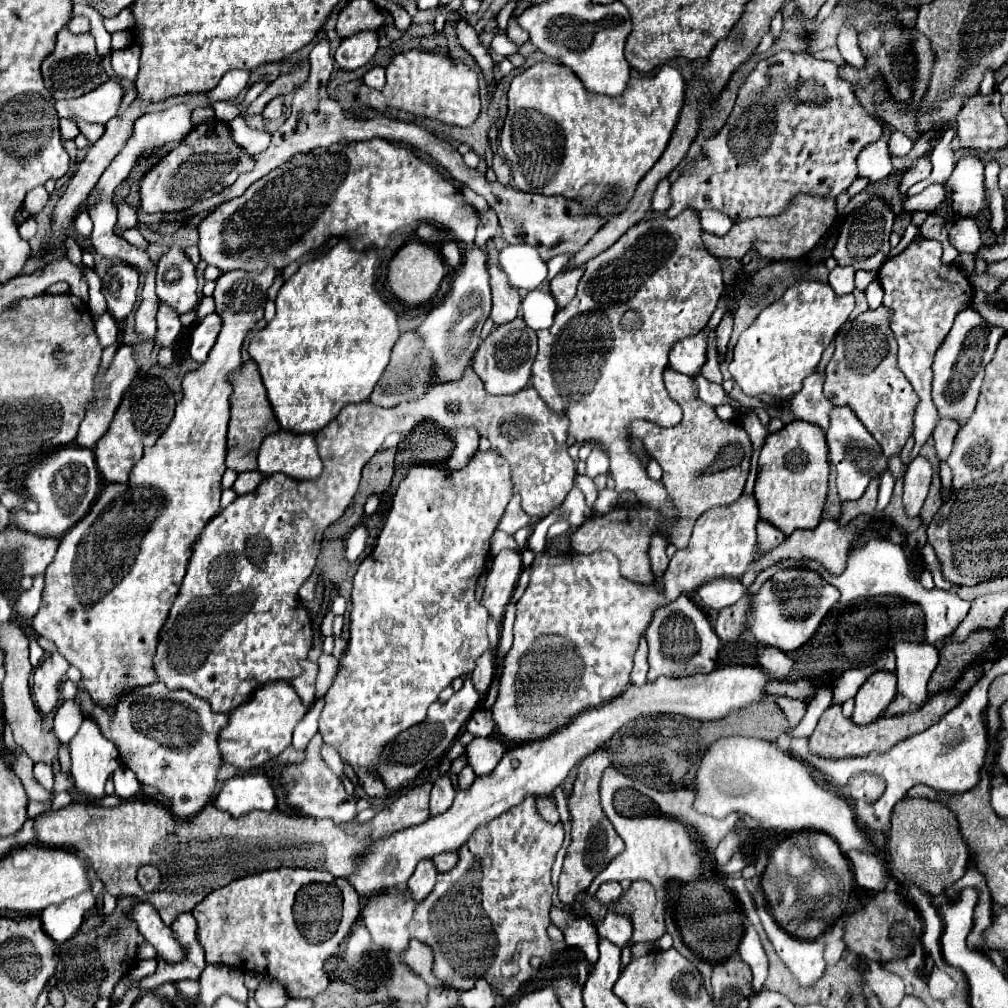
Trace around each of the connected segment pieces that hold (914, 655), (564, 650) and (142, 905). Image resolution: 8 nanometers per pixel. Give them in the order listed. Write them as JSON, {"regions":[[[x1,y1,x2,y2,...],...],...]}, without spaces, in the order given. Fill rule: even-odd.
{"regions":[[[903,640,901,644,895,646,893,652,895,652,895,658,897,658,895,674,897,674,897,690,899,690,899,694,909,698,911,704,921,706,927,700,927,680,929,680,931,672,937,666,937,648,933,644]],[[745,492,731,506,717,506,707,510,703,516,697,518,689,546,677,550,675,556,669,560,669,566,663,572,661,580,657,580,655,576,649,584,639,584,623,578,619,572,617,556,609,552,593,552,587,556,575,552,565,552,559,556,547,556,547,554,537,556,533,562,529,586,517,602,515,640,503,660,499,698,495,700,491,710,497,736,513,744,541,740,557,732,559,728,571,724,571,720,583,710,597,708,609,702,611,698,617,698,621,692,625,692,625,688,629,686,629,674,633,666,633,654,637,650,637,640,651,622,655,608,671,604,681,594,693,594,703,584,715,578,741,578,749,570,749,566,761,572,763,568,773,566,787,558,793,560,815,558,827,570,837,574,845,566,845,556,867,522,867,516,859,516,851,520,845,528,839,528,835,520,823,520,817,528,795,530,779,546,771,548,769,552,759,552,755,530,757,516,759,516,757,498]],[[139,902,133,908,131,918,137,920,139,932,155,948,157,956,163,962,177,964,177,962,183,962,187,958,187,950,177,942,177,938,173,936,171,926,163,924,159,912,149,902]]]}

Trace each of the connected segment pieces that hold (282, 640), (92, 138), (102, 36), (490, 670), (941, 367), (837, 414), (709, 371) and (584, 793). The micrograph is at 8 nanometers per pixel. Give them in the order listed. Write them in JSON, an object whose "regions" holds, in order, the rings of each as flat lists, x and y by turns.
{"regions":[[[467,368,461,380,435,386,425,396,401,402,393,408,383,408,371,402,349,404,339,412,335,420,331,420,323,430,315,434,325,466,323,474,315,482,311,480,297,484,295,480,285,480,285,476,265,476,257,490,237,496,235,502,231,502,205,526,205,530,193,544,187,574,159,632,161,640,153,658,157,680,161,680,169,690,189,690,191,694,209,702,213,712,229,714,237,706,245,704,259,686,279,680,289,682,299,676,299,660,307,658,313,634,305,608,299,608,297,590,315,568,323,530,333,524,351,504,361,480,361,470,367,460,381,448,385,436,391,432,411,432,423,422,433,422,445,430,455,430,459,426,475,428,479,436,489,438,491,446,507,458,511,466,513,490,521,496,521,504,525,512,529,512,529,516,547,516,573,488,577,470,575,462,567,454,565,444,569,420,549,410,533,388,523,388,521,392,509,396,491,396,483,390,483,384,473,368]],[[75,120,79,130,87,136,89,142,97,142,101,138,101,132,103,132,103,126,101,124,89,124,89,122,83,122,83,120]],[[73,4,73,18,75,16,87,16,89,20,91,20,91,34,93,34,93,38,95,38,95,42,97,42,97,52,99,52,99,56,101,58,105,58,107,54,111,54,111,34,103,28,103,22,101,22,101,16,93,10,93,8,89,8,89,6,81,6,81,4]],[[489,648,481,654,481,658,477,660,477,666,473,670,473,684,477,688,477,692,487,692,491,680,493,680,493,674,495,674,495,652]],[[967,306,955,316,955,324,937,348,933,362,933,402,941,418,951,418,959,422,959,426,963,426,971,418,979,398,985,364,991,360,993,348,1003,334,1003,328,989,326,971,306]],[[833,408,831,426,827,432,827,446,831,454,829,458,831,462,835,462,837,490,841,500,859,500,871,478,879,476,887,468,887,458,881,452,881,446,875,442,875,438,865,430,865,426,849,408]],[[711,330,707,336,707,360,701,366,699,374,711,382,717,382,717,384,723,382,721,372,719,372,719,352,717,352,717,332,715,330]],[[605,746,597,748,591,756,585,756,579,762,577,780,573,784,573,792,569,796,569,812,571,812,571,846,567,848,563,870,559,876,559,898,565,904,571,904,575,896,585,892,585,888,591,884,591,880,609,864,611,858,615,858,619,852,623,852,623,840,617,836,613,824,607,820,607,816,601,810,599,804,599,780,603,770,611,764,609,750]]]}

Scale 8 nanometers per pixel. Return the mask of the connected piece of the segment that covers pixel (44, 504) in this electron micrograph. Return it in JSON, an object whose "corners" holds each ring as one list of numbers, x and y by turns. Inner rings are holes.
{"corners":[[77,446,61,448,59,454,49,456,29,468,27,478,25,478,25,488,29,492,29,498,39,504,39,512,29,513,24,509,15,510,13,518,17,527,33,536,61,538,89,512,97,496,99,472,97,472,95,456,91,450,77,448]]}

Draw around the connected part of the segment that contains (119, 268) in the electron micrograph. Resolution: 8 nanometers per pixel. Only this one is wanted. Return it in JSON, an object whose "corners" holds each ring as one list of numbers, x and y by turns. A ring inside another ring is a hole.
{"corners":[[115,264,103,276,103,296,107,300,107,312,117,320,125,320,137,300,139,274,129,264]]}

